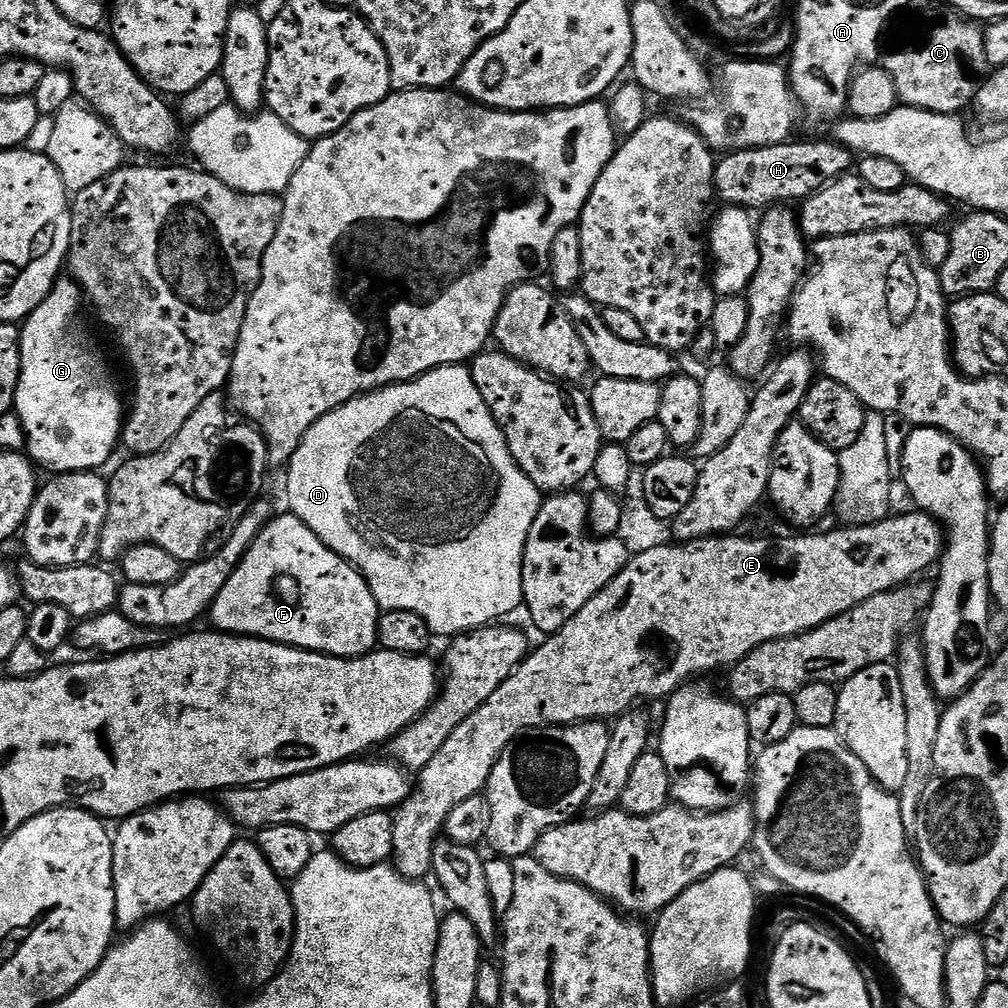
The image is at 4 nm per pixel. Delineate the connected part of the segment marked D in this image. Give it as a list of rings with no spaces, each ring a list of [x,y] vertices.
[[[446,364],[442,368],[433,368],[415,380],[405,380],[402,384],[389,384],[387,388],[377,388],[375,392],[366,392],[356,396],[350,402],[338,406],[330,414],[318,418],[302,438],[298,450],[286,465],[288,471],[288,504],[291,515],[302,518],[334,554],[348,560],[364,575],[364,581],[370,586],[374,598],[381,610],[410,610],[418,614],[430,626],[433,637],[448,636],[455,638],[466,632],[475,632],[478,628],[487,628],[503,621],[503,616],[511,614],[524,603],[522,594],[522,558],[526,546],[526,534],[538,518],[542,503],[539,488],[526,478],[526,474],[517,466],[510,454],[500,423],[490,414],[478,386],[474,386],[471,367],[464,364]]]

